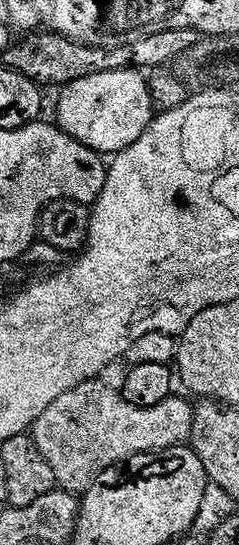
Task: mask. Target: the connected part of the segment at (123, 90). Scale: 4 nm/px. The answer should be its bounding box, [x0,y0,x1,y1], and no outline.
[57,69,156,154]

